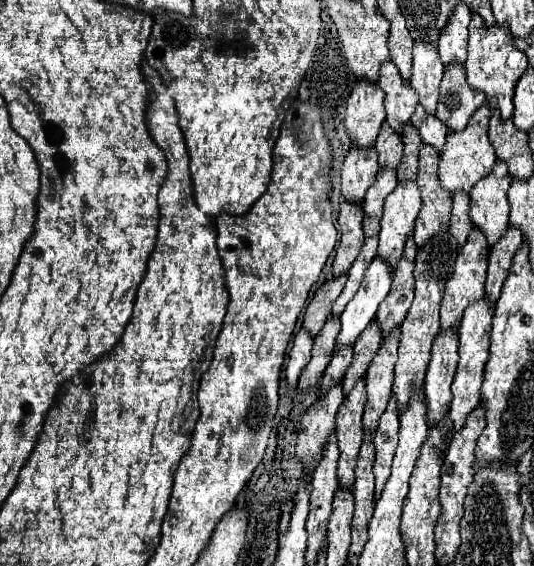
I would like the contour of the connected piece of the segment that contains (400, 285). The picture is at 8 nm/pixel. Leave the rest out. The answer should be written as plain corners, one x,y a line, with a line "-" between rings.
409,235
409,239
405,241
405,253
393,271
391,291
385,297
385,301
379,305
379,311
377,311
377,323
381,325
383,335
393,331
393,327
401,325
401,321
405,319
413,303
415,253
417,253
417,245
413,241
413,235

